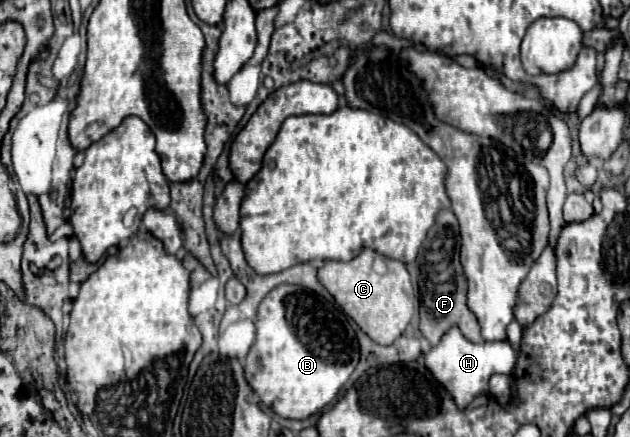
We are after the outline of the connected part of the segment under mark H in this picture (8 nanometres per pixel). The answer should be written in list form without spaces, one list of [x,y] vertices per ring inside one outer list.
[[[454,325],[448,329],[448,333],[440,339],[438,345],[434,345],[426,353],[426,367],[432,371],[432,375],[446,387],[446,391],[454,397],[458,407],[466,407],[476,395],[488,391],[488,379],[492,373],[506,373],[510,375],[516,365],[516,351],[506,341],[480,341],[472,343],[468,341],[462,331]]]

